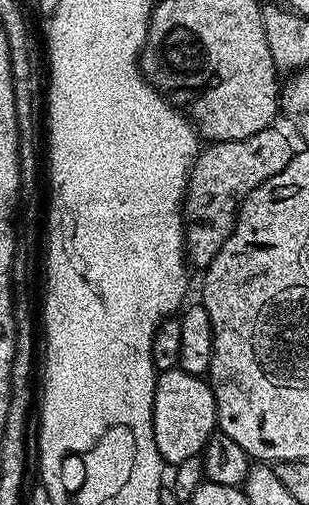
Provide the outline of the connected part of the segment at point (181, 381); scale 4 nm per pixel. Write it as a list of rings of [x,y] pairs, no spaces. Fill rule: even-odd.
[[[181,369],[164,370],[156,377],[153,396],[153,436],[157,440],[157,452],[161,452],[164,463],[174,468],[185,460],[198,458],[205,444],[217,430],[217,404],[211,391],[210,381],[198,374],[190,374]]]

